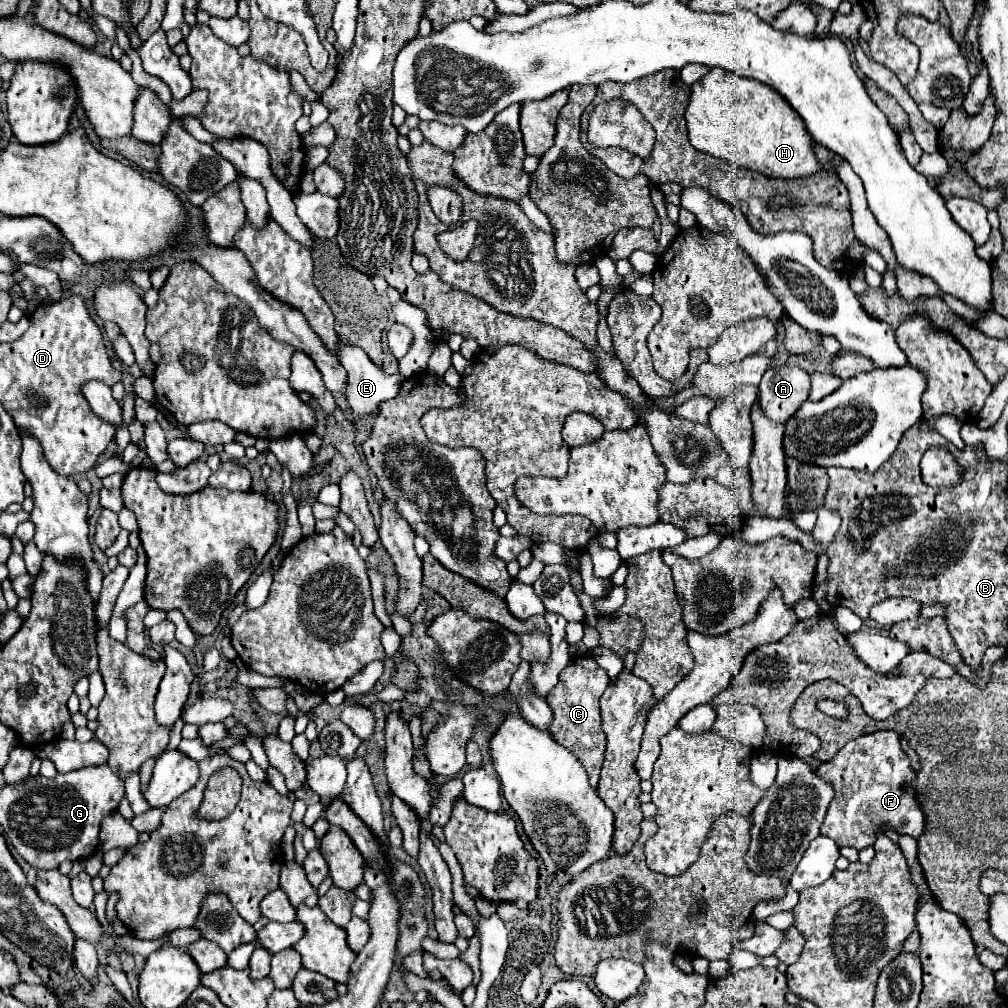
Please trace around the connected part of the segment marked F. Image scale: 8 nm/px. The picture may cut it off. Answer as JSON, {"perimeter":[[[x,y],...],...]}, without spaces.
{"perimeter":[[[884,729],[884,731],[876,731],[876,733],[862,735],[858,739],[848,741],[836,753],[834,759],[830,759],[828,763],[822,763],[816,769],[816,775],[820,775],[820,779],[828,781],[834,787],[834,799],[828,805],[828,813],[826,813],[826,819],[822,823],[820,833],[824,837],[830,837],[832,841],[836,841],[836,845],[854,847],[854,849],[874,845],[880,827],[882,829],[890,827],[898,835],[910,835],[914,839],[924,835],[926,817],[924,817],[924,813],[916,801],[916,791],[914,791],[916,789],[916,771],[910,767],[910,759],[902,751],[900,735],[896,731]]]}

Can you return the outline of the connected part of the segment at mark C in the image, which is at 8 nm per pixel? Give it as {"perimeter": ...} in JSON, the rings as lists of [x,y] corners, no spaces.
{"perimeter":[[[584,653],[570,659],[568,667],[560,673],[560,681],[546,697],[546,703],[554,713],[552,729],[550,729],[552,737],[580,759],[580,763],[588,773],[588,781],[594,789],[600,779],[600,769],[606,749],[606,735],[602,731],[602,721],[600,721],[600,697],[606,691],[608,683],[610,679],[606,671],[596,665],[590,653]]]}

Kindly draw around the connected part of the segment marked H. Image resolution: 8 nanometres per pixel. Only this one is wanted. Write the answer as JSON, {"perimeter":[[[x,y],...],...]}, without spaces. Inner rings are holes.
{"perimeter":[[[710,69],[700,81],[692,85],[690,101],[686,107],[686,123],[690,143],[698,151],[726,159],[732,165],[748,167],[776,179],[806,177],[820,171],[820,163],[812,149],[812,137],[804,129],[804,121],[800,121],[800,115],[788,105],[788,101],[784,101],[784,97],[780,97],[780,93],[764,83],[738,77],[724,69]]]}

